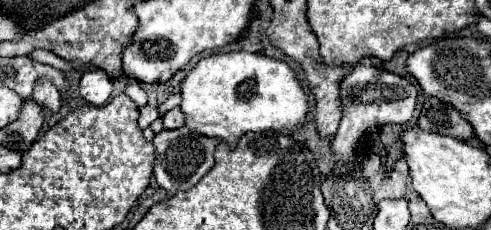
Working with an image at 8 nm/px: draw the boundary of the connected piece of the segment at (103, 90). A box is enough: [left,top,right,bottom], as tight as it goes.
[80,70,112,106]

